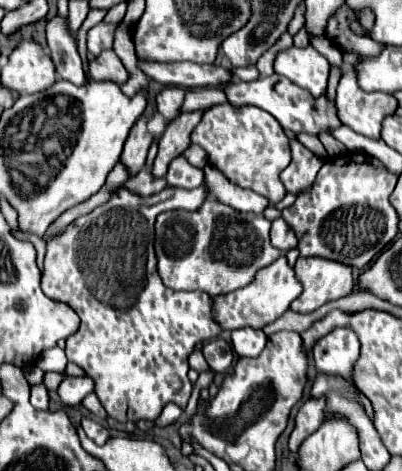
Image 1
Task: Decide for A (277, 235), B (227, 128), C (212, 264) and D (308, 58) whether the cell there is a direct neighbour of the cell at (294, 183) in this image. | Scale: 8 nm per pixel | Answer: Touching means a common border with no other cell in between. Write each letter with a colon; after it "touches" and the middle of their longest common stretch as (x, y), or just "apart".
A: apart
B: touches (285, 167)
C: apart
D: apart

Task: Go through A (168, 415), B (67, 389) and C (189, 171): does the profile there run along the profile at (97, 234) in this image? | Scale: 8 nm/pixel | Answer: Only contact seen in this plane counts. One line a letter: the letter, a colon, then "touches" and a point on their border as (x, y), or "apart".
A: touches (167, 403)
B: touches (93, 380)
C: touches (184, 188)

